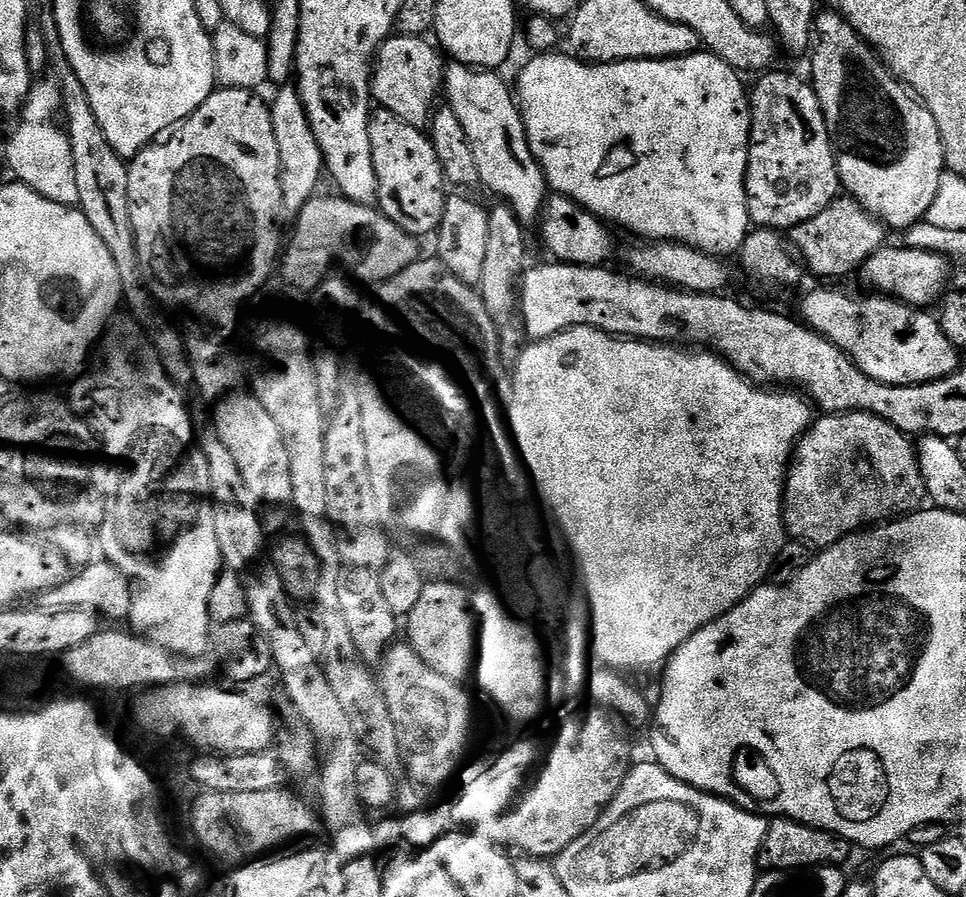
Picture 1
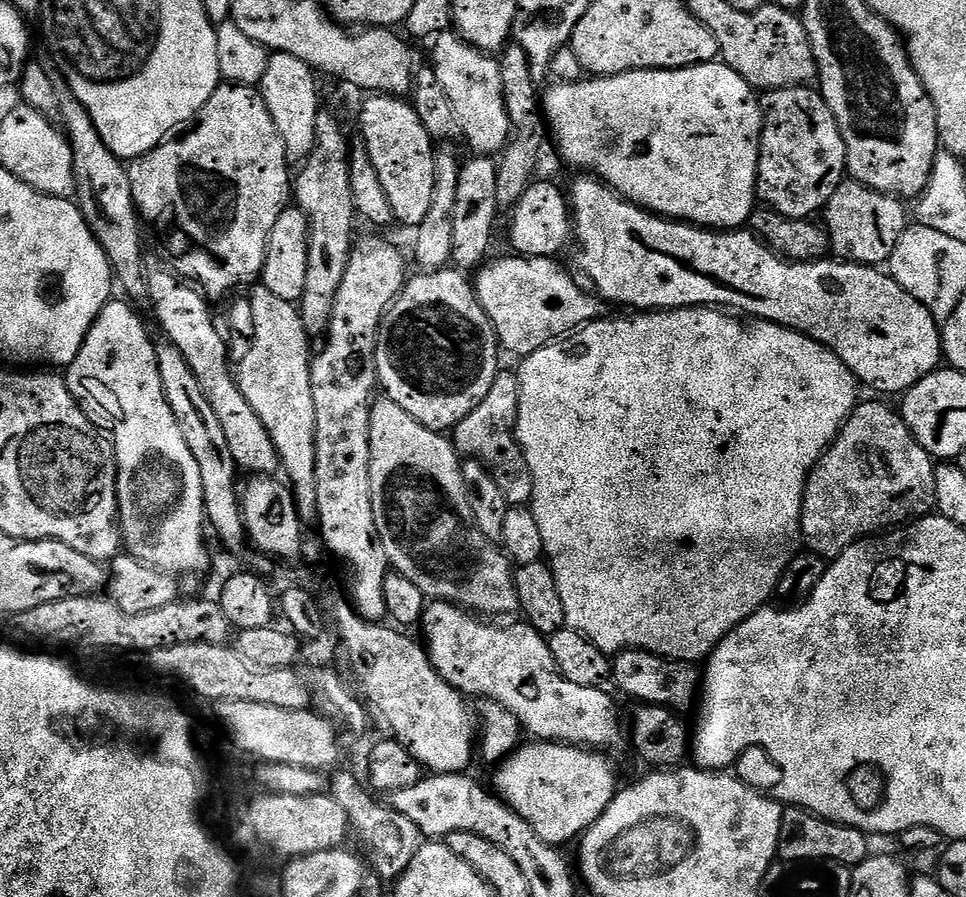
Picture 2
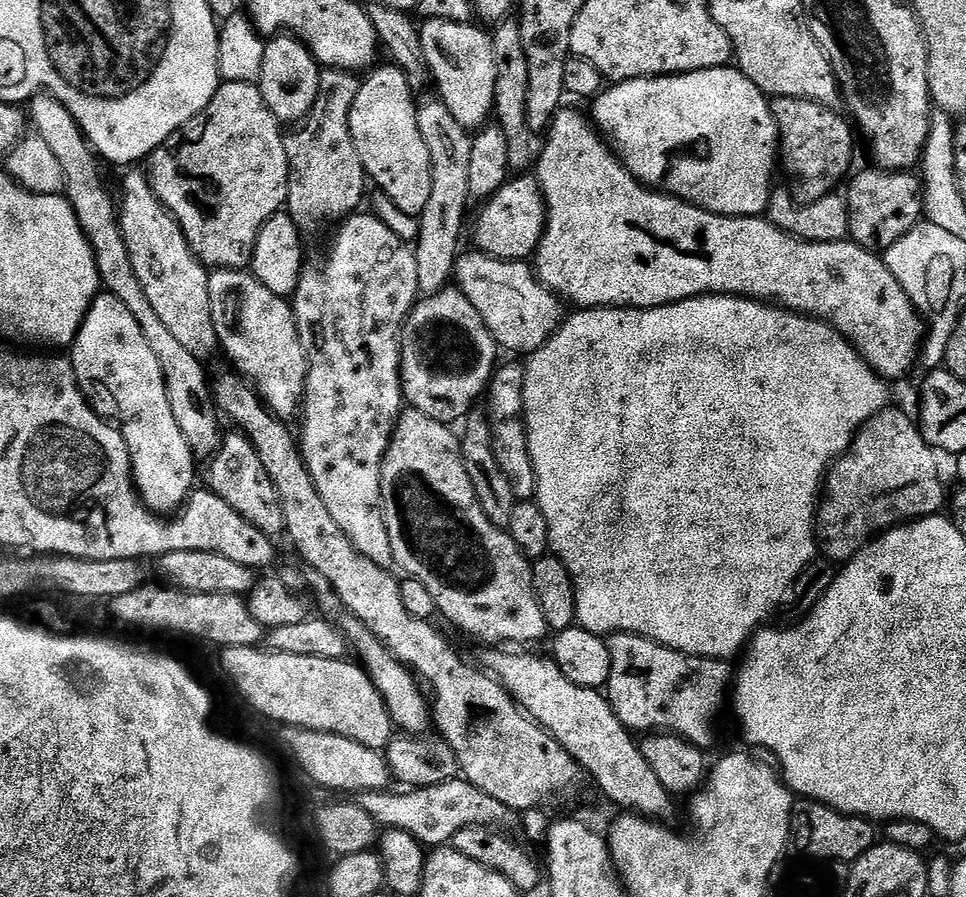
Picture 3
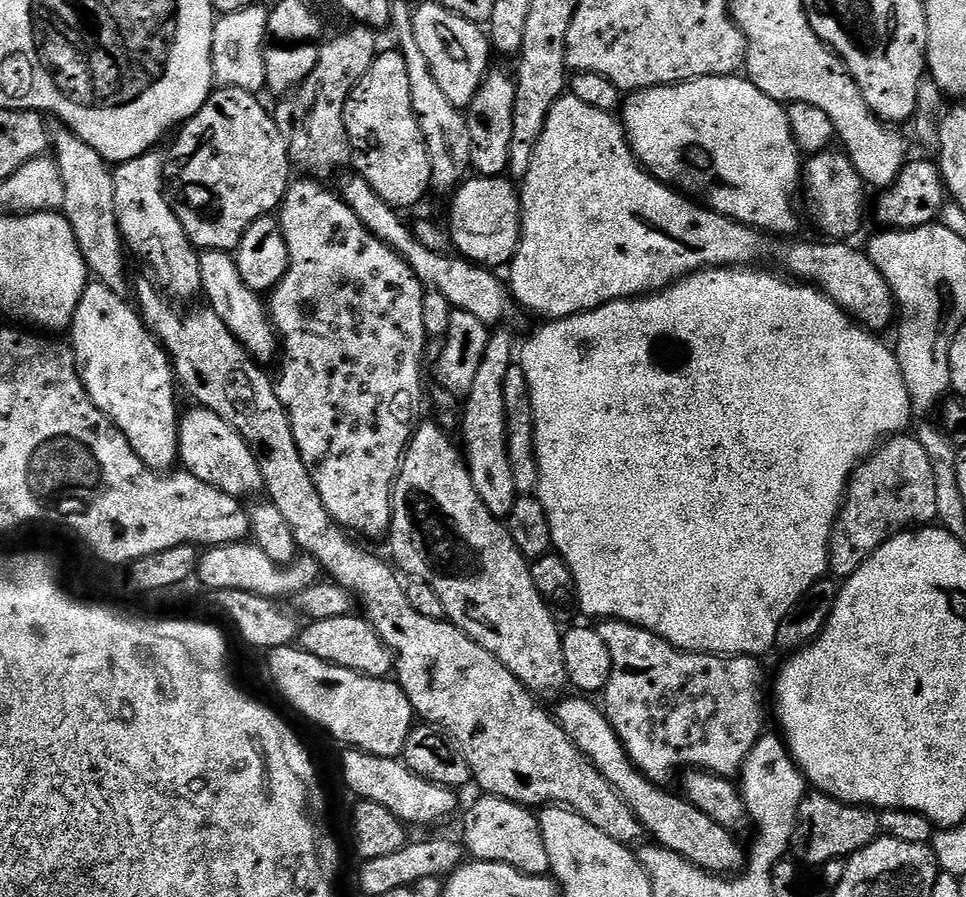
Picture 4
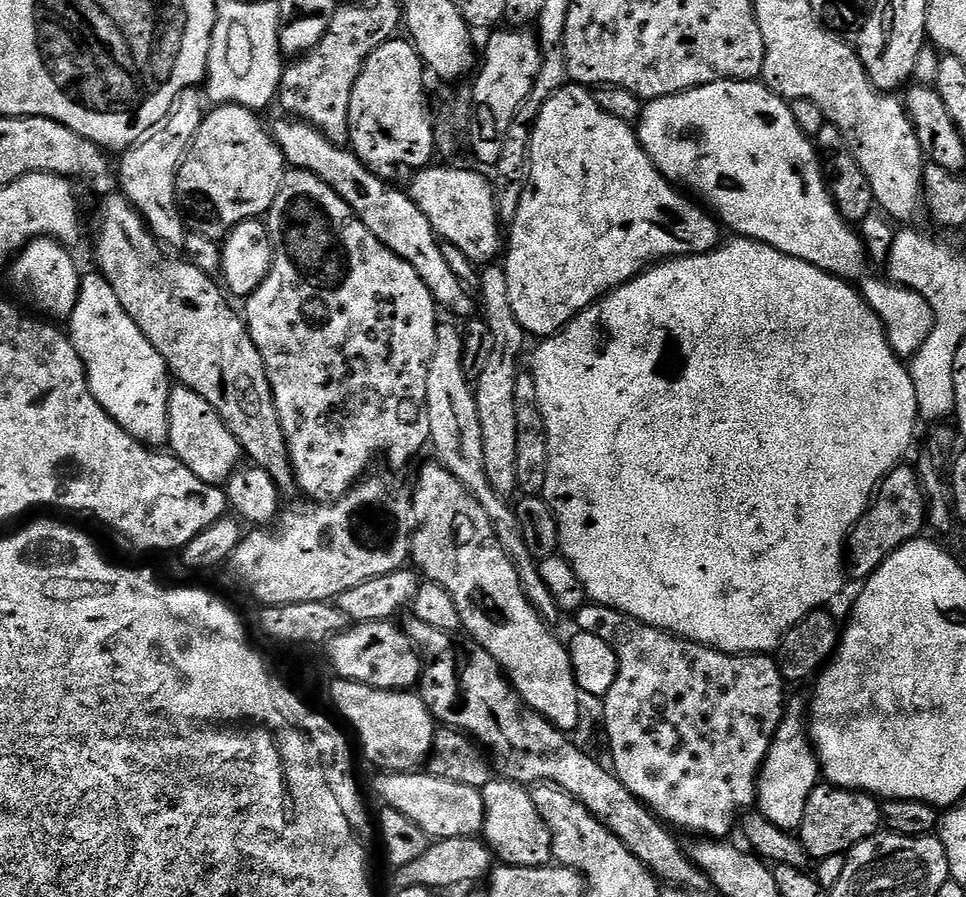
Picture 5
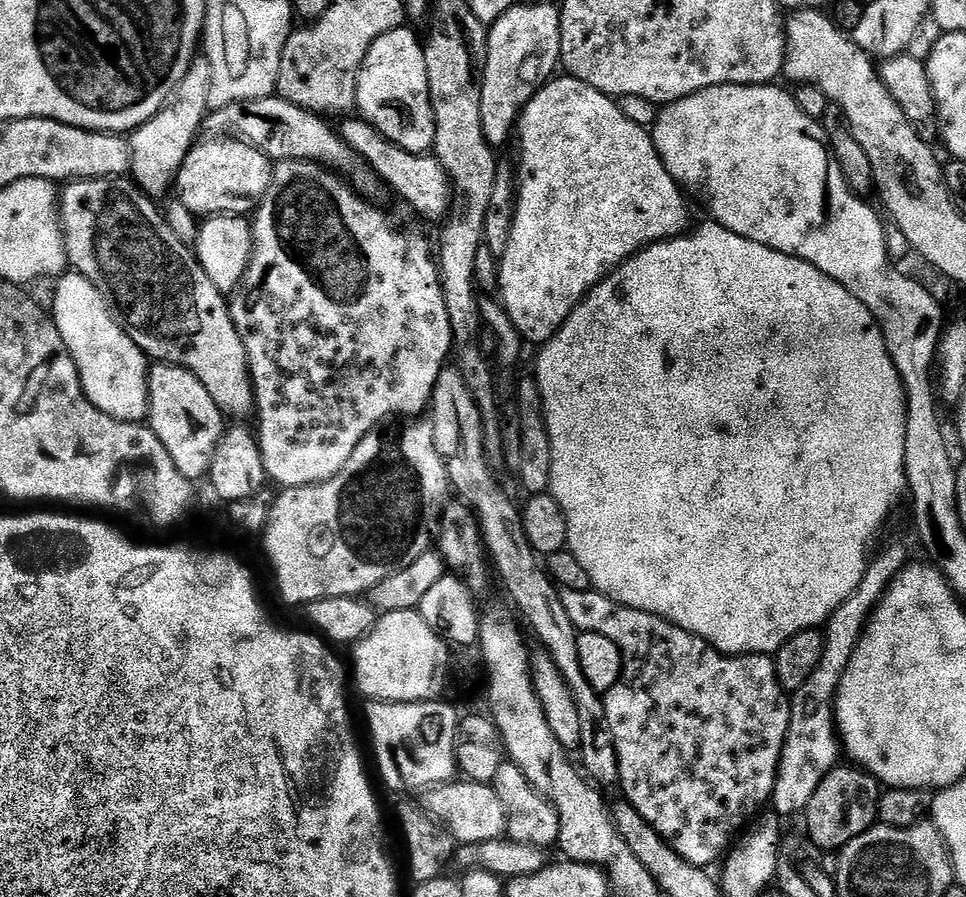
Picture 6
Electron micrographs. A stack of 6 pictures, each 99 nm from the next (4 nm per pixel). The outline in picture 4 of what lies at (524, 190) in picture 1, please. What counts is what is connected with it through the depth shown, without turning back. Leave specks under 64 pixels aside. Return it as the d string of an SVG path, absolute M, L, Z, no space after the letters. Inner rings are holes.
M438 2L424 4L420 9L417 7L412 18L414 35L418 40L419 49L429 62L434 81L438 82L439 89L450 98L456 108L467 109L468 103L472 101L474 94L478 94L485 76L490 71L490 40L485 29L446 10Z

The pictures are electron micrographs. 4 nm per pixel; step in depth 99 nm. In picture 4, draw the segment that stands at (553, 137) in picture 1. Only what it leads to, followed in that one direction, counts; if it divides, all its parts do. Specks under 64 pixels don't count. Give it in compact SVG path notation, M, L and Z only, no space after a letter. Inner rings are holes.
M737 74L735 76L711 76L710 78L698 78L697 80L688 80L684 84L667 84L661 88L644 88L640 92L633 92L623 101L622 104L622 123L624 126L624 135L628 138L628 145L632 147L632 153L636 155L637 161L643 167L648 169L649 174L651 174L656 180L659 180L661 184L667 184L668 187L676 189L677 192L691 198L693 201L699 202L703 207L710 208L712 211L722 214L723 216L728 216L731 220L737 220L739 224L749 225L761 233L773 234L772 232L792 232L796 228L796 216L792 213L792 195L796 192L796 184L801 183L802 180L802 153L799 148L796 147L796 140L792 136L792 127L788 121L788 113L786 111L785 105L781 104L779 100L771 100L766 94L762 94L762 90L758 90L758 86L754 86L752 81L745 78L743 75Z

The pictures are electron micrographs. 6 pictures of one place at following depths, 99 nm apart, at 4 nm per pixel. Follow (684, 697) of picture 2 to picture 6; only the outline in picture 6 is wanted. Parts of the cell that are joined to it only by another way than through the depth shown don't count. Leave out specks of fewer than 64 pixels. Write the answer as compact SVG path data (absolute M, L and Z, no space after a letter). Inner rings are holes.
M595 590L564 592L562 599L566 606L566 614L570 614L570 622L576 628L577 633L589 632L610 638L610 642L618 646L624 659L624 672L620 675L620 680L610 691L603 693L606 718L618 754L618 770L620 771L618 788L624 791L623 799L632 804L634 810L638 810L638 814L642 814L642 818L646 818L646 822L650 822L650 826L658 830L660 837L678 855L686 858L686 862L707 869L708 864L714 863L721 855L720 860L733 847L734 838L739 837L761 815L763 804L767 805L772 799L780 755L784 749L792 713L791 703L786 699L785 690L778 682L775 659L771 655L725 656L713 644L706 643L701 636L693 636L691 632L682 630L678 625L664 620L661 616L634 610L625 604L615 604L610 597L603 596L601 592Z

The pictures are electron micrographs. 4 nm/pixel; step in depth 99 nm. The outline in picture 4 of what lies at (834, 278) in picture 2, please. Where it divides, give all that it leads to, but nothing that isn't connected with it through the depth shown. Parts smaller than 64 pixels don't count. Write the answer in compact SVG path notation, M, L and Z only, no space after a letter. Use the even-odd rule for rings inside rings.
M565 94L560 97L558 102L554 102L554 110L550 110L550 114L546 118L545 129L542 130L542 136L538 139L533 152L532 165L519 185L518 191L520 194L520 245L510 265L512 273L506 276L506 280L510 285L510 295L513 301L519 307L521 304L526 311L533 312L536 316L545 316L543 319L548 322L564 320L568 316L576 316L579 312L590 312L593 308L612 303L613 300L626 300L640 298L645 294L655 294L669 287L673 282L679 282L701 270L752 266L755 265L755 260L762 259L768 252L769 237L767 235L761 234L749 225L739 224L737 220L731 220L728 216L723 216L693 202L676 189L668 187L667 184L661 184L659 180L649 174L647 168L638 163L636 155L632 153L632 147L628 145L628 138L624 135L623 123L613 113L594 110L594 106L586 106L586 102L582 102L570 94ZM848 242L823 243L788 244L785 248L778 249L776 256L793 272L793 277L811 282L853 320L873 333L882 333L883 328L891 322L892 316L894 320L894 297L890 286L861 249L859 252L858 249L851 248L853 245Z

